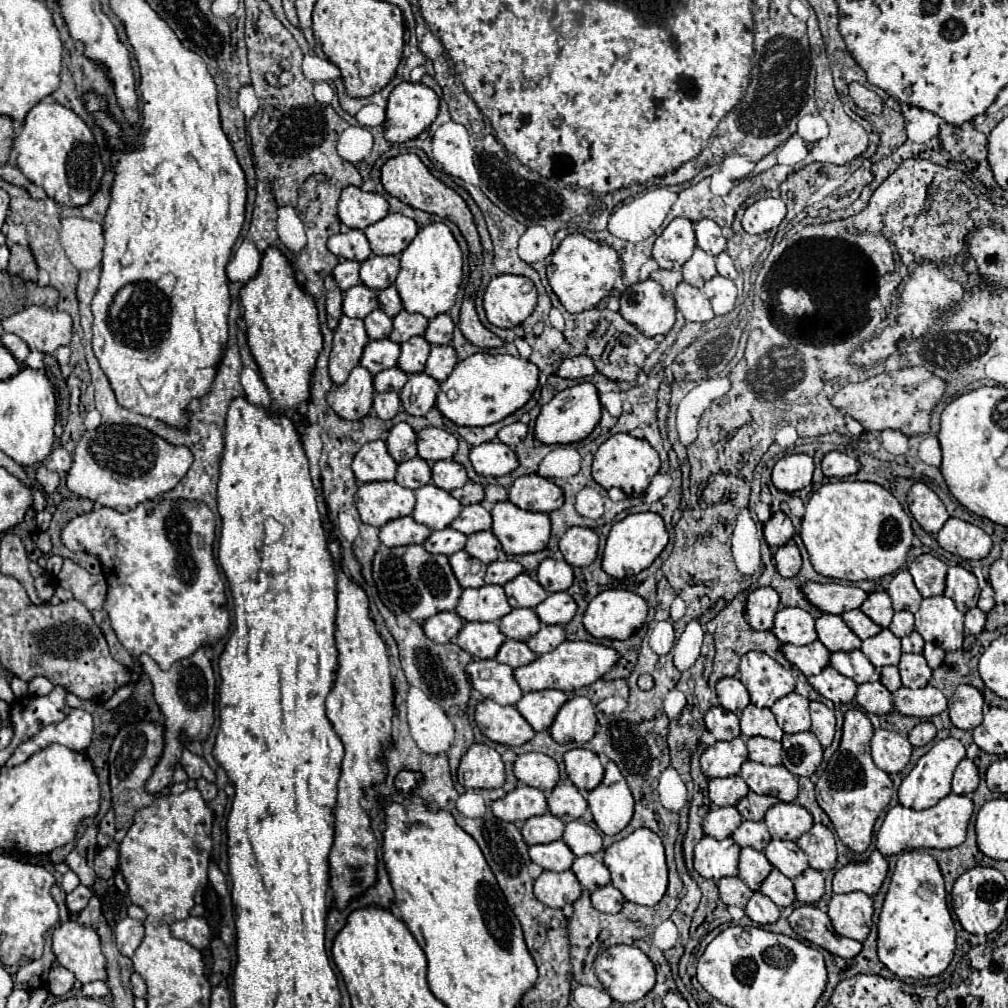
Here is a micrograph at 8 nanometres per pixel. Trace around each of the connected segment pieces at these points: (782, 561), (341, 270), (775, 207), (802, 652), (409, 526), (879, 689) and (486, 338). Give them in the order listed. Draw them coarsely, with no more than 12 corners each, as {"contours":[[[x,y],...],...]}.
{"contours":[[[795,543],[777,547],[777,571],[793,577],[801,569],[801,555]],[[341,261],[333,279],[341,291],[359,285],[359,263]],[[767,197],[747,207],[741,223],[761,235],[779,227],[787,209]],[[821,641],[781,645],[785,659],[803,675],[817,675],[829,665]],[[401,517],[381,527],[387,547],[423,543],[431,531]],[[879,683],[857,687],[855,703],[875,715],[893,711],[891,693]],[[465,295],[459,315],[463,337],[481,347],[503,341],[485,329],[475,313],[473,295]]]}

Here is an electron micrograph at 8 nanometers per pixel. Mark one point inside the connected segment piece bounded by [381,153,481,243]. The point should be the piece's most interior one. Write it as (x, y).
(405, 177)

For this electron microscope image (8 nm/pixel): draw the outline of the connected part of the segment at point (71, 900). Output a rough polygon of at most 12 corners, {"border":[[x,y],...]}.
{"border":[[79,885],[65,901],[69,913],[77,915],[87,907],[91,889]]}

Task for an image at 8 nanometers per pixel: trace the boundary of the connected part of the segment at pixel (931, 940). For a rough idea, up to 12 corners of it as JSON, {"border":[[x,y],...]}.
{"border":[[929,853],[897,859],[877,929],[893,975],[949,967],[955,925]]}

